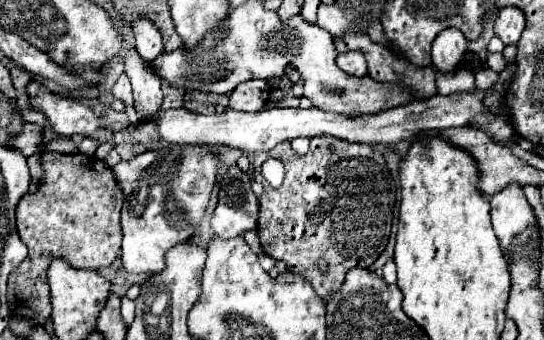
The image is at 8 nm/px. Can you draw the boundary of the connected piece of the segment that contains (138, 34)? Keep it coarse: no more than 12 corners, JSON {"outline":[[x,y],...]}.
{"outline":[[150,20],[134,22],[136,50],[144,60],[164,52],[162,36]]}

